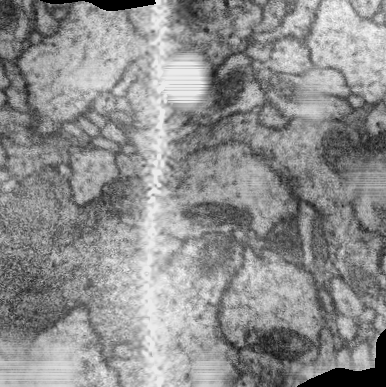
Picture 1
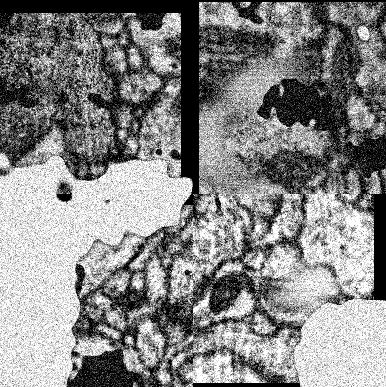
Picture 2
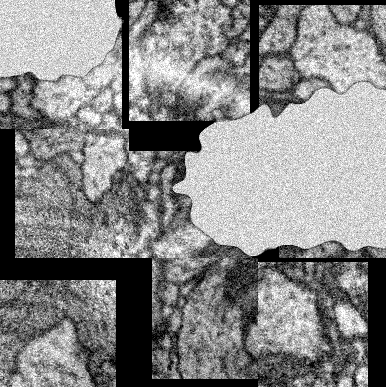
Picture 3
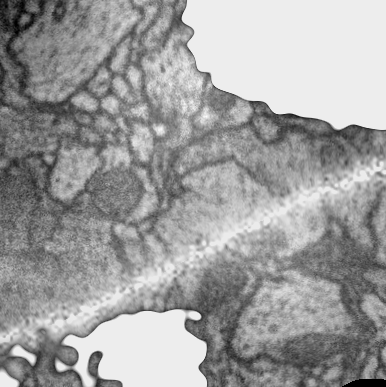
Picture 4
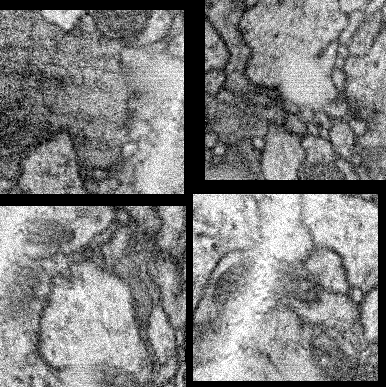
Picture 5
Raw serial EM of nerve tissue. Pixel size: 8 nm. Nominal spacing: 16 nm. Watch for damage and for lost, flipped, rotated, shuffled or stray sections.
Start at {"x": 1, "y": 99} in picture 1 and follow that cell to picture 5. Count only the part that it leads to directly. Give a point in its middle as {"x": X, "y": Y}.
{"x": 214, "y": 82}

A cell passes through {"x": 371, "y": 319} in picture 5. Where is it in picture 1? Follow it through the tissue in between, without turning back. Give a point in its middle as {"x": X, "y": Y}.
{"x": 380, "y": 120}

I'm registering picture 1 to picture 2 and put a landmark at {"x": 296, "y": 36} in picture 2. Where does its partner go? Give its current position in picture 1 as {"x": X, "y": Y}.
{"x": 273, "y": 211}

